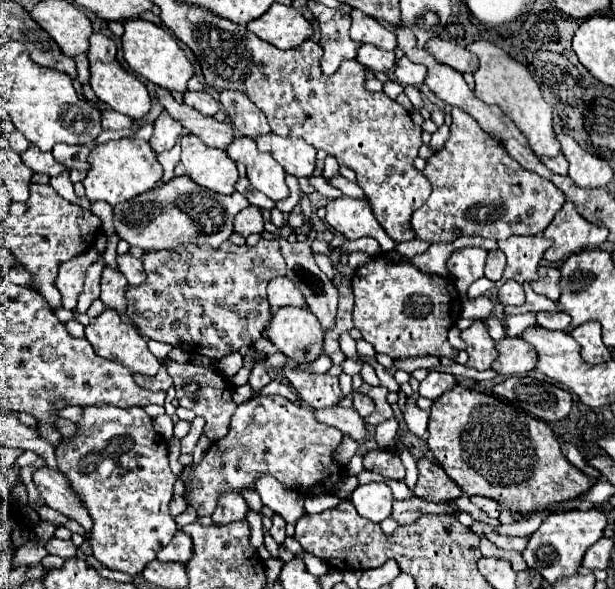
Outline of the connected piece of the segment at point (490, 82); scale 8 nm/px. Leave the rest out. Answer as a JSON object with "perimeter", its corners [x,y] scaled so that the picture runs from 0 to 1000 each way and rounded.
{"perimeter":[[[771,70],[758,83],[774,90],[780,104],[780,114],[771,124],[774,165],[790,178],[810,178],[820,188],[820,195],[829,199],[836,212],[849,222],[849,229],[859,236],[862,253],[875,267],[885,267],[885,263],[901,267],[911,256],[911,246],[898,226],[898,182],[885,171],[878,148],[862,127],[862,121],[849,107],[833,100],[820,83],[807,80],[797,70]]]}

